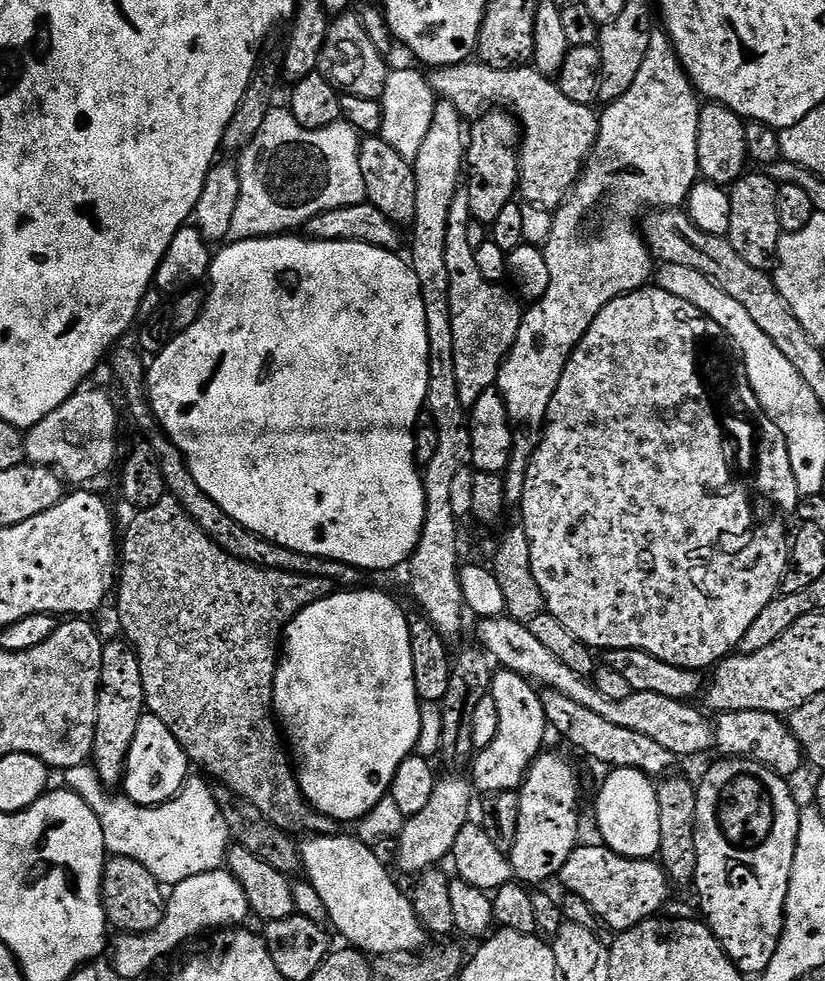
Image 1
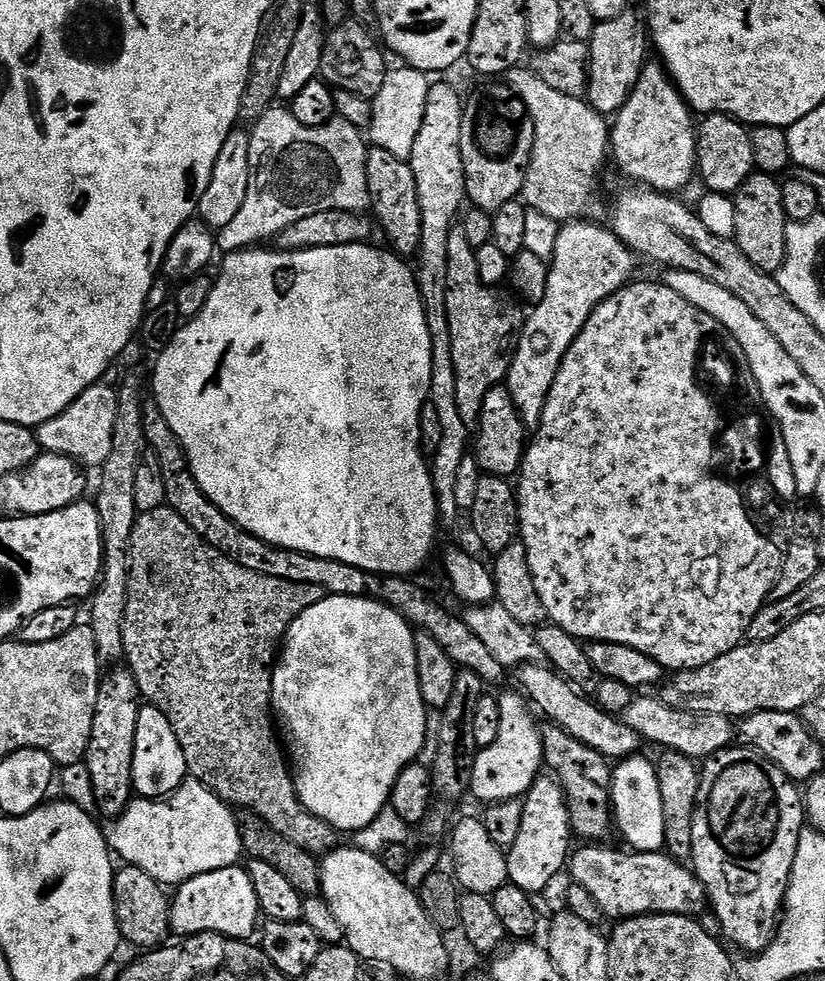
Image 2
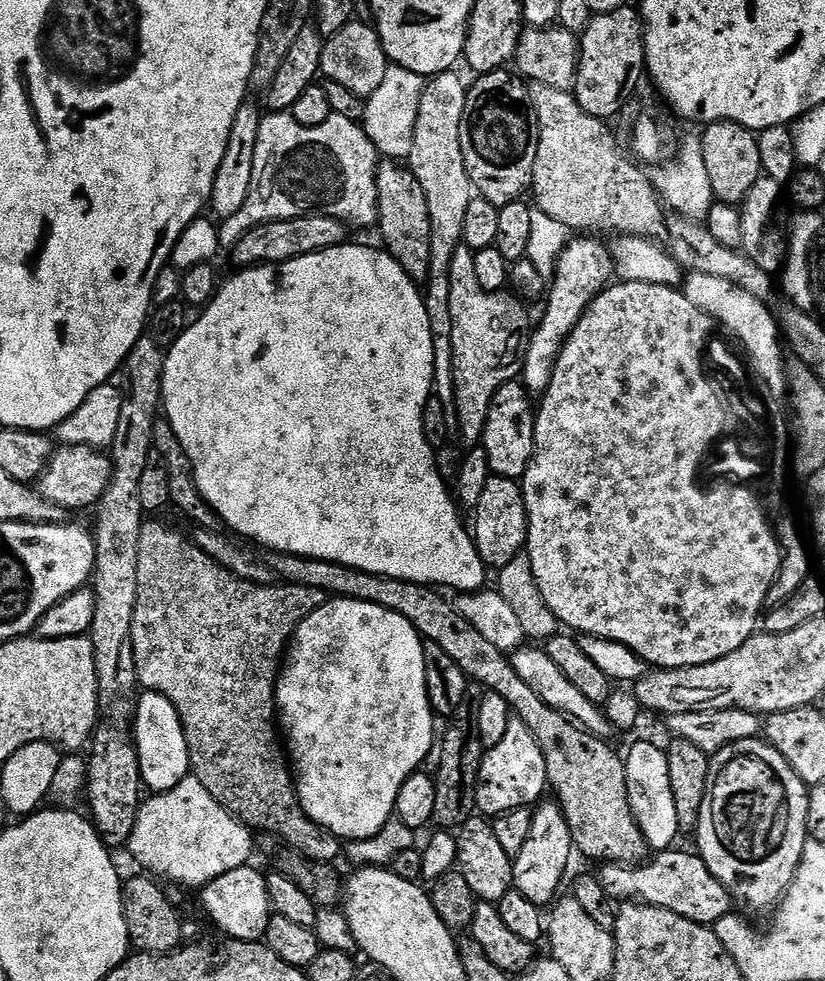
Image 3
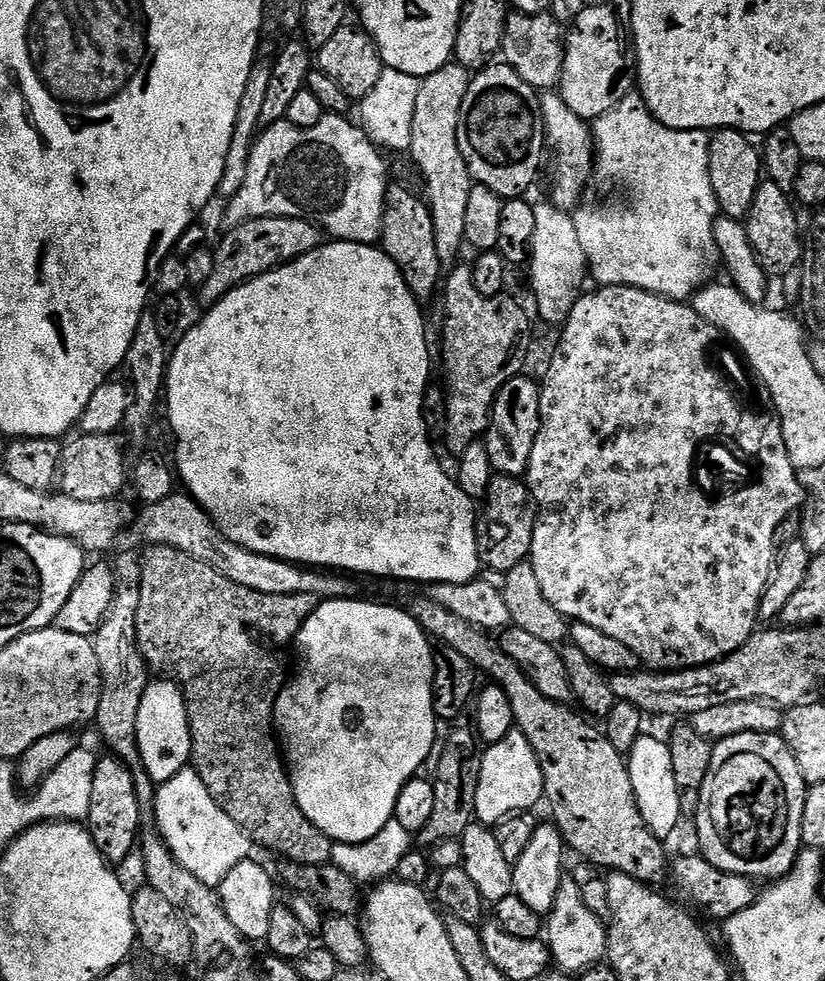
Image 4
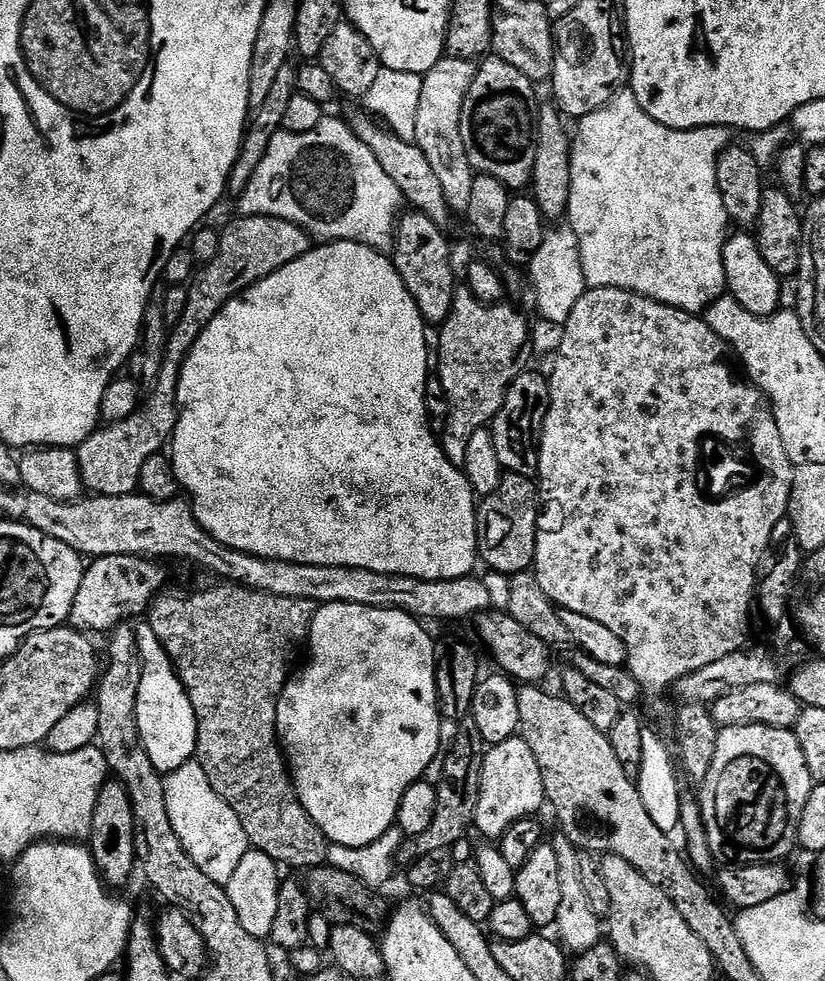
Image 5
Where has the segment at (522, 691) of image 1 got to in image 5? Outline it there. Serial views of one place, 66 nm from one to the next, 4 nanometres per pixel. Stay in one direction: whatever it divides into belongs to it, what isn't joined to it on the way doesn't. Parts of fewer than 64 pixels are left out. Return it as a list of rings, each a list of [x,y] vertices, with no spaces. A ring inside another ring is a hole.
[[[511,736],[506,742],[491,745],[485,751],[482,762],[482,782],[476,807],[475,831],[480,831],[488,842],[499,841],[500,837],[520,820],[535,817],[540,807],[545,807],[546,797],[542,786],[542,770],[534,758],[534,750],[526,746],[521,736]]]

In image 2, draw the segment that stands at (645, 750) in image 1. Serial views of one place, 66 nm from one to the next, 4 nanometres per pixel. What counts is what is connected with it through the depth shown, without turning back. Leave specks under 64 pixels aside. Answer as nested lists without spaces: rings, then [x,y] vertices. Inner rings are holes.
[[[544,662],[525,664],[519,669],[523,695],[534,705],[535,711],[545,721],[557,724],[563,732],[578,738],[586,746],[598,750],[610,762],[627,760],[641,751],[642,741],[638,730],[630,730],[623,718],[617,718],[611,712],[605,712],[599,703],[593,702],[587,695],[581,694],[555,667]]]

